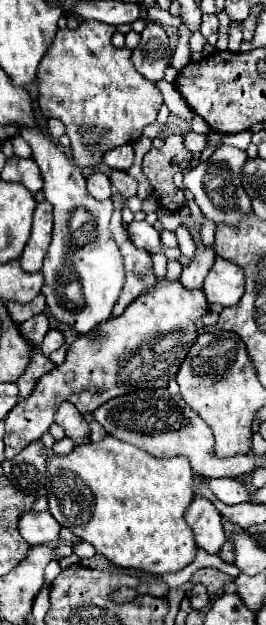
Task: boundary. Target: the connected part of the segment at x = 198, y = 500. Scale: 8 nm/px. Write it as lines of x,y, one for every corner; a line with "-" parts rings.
195,497
185,513
185,521
191,527
195,541
201,549
217,555
225,543
225,533
221,525
221,513
205,497

